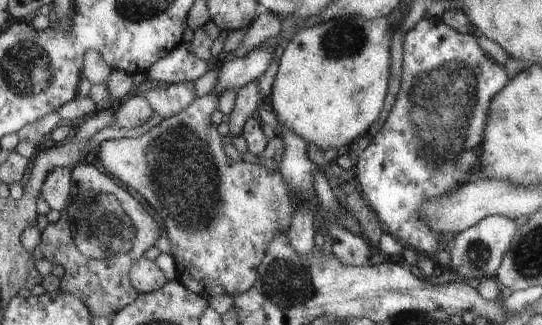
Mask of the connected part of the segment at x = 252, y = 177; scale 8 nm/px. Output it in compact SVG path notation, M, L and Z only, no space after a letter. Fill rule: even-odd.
M208 93L201 98L194 99L178 114L163 118L158 125L153 126L148 132L138 138L125 137L101 142L93 155L97 156L100 162L104 164L104 168L106 168L111 176L118 178L128 188L140 192L146 198L146 202L154 208L156 218L162 218L162 224L164 224L165 232L172 246L170 254L174 257L179 274L177 280L186 286L188 290L208 299L215 294L227 294L235 298L238 295L242 295L249 288L254 287L259 278L259 264L266 258L268 247L271 246L272 240L280 233L287 232L291 227L292 215L295 215L297 211L296 196L293 195L293 188L284 180L279 169L269 172L261 163L250 163L243 160L234 161L224 153L221 141L222 136L216 130L216 124L211 119L211 114L218 109L219 97L218 95Z

